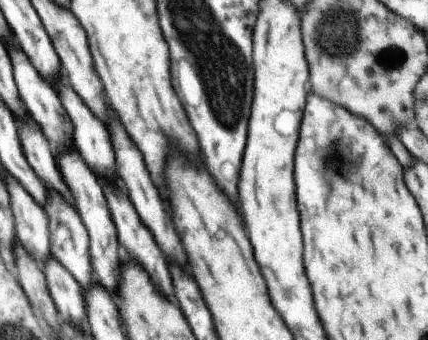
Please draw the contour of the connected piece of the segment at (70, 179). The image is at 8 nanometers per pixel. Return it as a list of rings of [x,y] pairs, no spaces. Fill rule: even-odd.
[[[72,142],[72,148],[59,153],[55,157],[58,171],[68,188],[72,204],[78,212],[87,231],[89,239],[89,258],[93,267],[94,279],[106,289],[116,288],[119,281],[120,259],[122,257],[118,235],[115,231],[114,220],[111,218],[110,206],[103,194],[102,183],[89,169],[87,163],[76,151]]]

